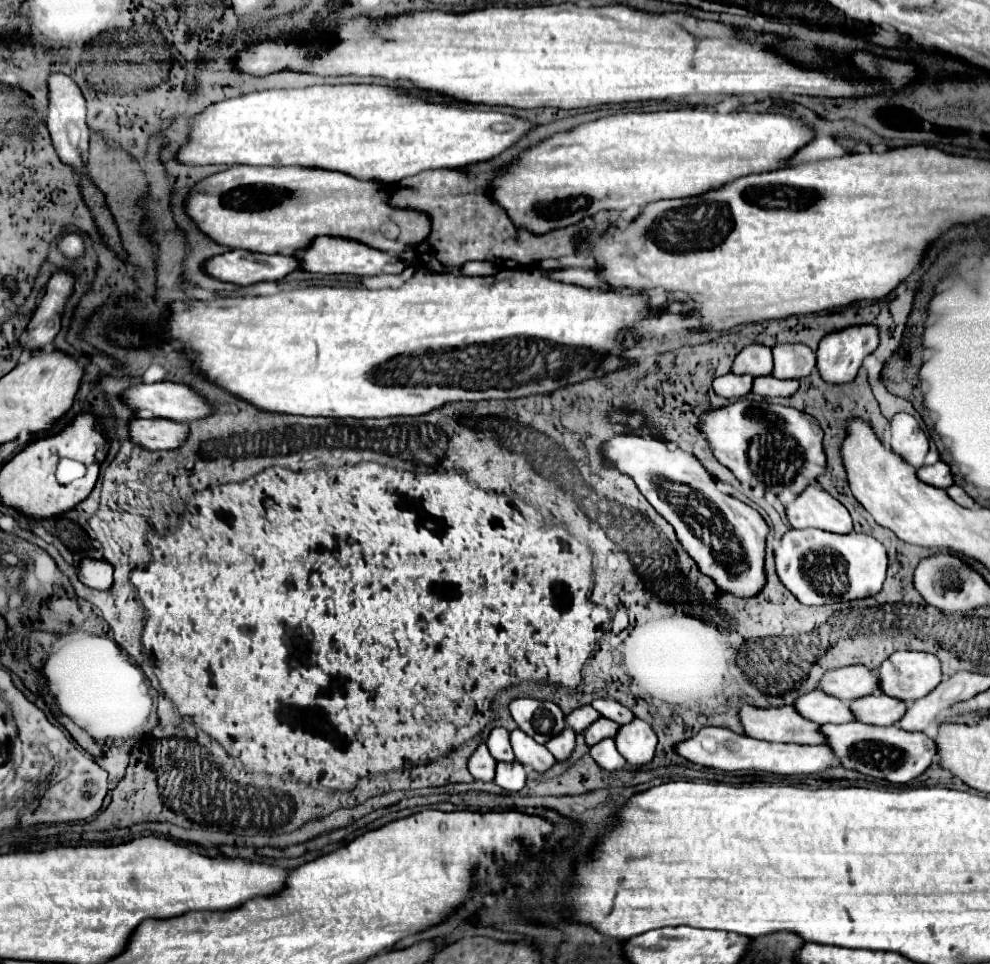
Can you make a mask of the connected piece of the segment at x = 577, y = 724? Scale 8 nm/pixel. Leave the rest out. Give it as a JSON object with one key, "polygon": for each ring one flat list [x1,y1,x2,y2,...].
{"polygon":[[581,705,581,707,573,709,573,711,567,715,567,725,569,725,575,733,583,733,597,717,599,717,599,713,597,713,591,705]]}

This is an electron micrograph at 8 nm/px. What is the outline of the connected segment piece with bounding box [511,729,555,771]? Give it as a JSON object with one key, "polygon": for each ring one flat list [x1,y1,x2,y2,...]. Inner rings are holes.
{"polygon":[[515,729,511,733,511,745,515,751,515,759,523,765,533,765,535,771,545,771,555,763,555,757,547,751,547,747,527,737,521,729]]}

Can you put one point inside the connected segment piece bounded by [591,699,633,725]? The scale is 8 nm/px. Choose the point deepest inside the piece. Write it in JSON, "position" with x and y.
{"position":[612,710]}

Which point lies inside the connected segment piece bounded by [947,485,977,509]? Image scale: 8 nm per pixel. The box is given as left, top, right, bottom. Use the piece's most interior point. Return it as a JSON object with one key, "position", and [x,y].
{"position":[956,493]}

